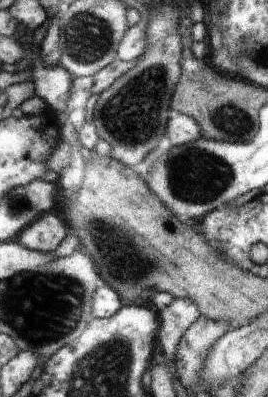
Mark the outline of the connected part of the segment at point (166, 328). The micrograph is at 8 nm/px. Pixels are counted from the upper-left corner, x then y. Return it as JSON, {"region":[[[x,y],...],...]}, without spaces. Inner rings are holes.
{"region":[[[174,298],[174,301],[158,315],[160,321],[158,341],[160,341],[166,357],[174,360],[182,335],[198,319],[200,309],[190,299]]]}

